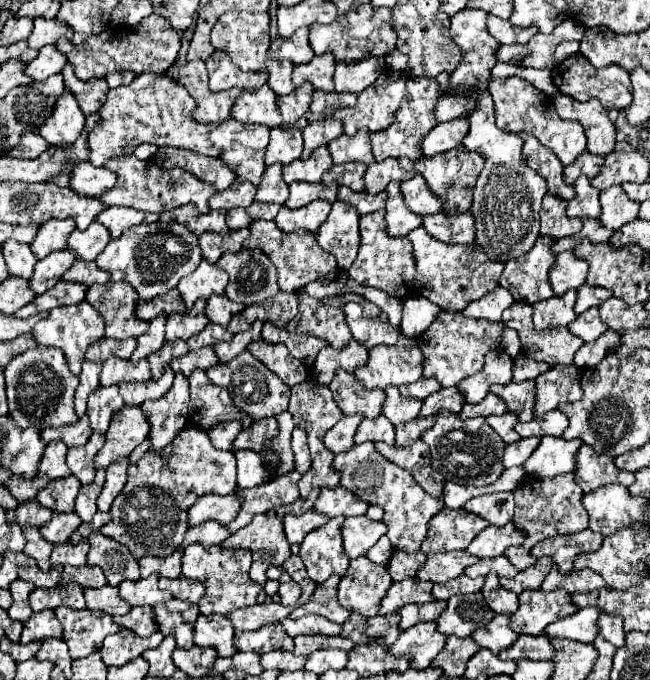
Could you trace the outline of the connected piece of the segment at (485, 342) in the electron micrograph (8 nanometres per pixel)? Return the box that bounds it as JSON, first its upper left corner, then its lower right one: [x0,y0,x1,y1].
[419,312,503,388]

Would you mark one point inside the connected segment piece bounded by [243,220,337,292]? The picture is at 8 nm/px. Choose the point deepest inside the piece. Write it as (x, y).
(298, 259)

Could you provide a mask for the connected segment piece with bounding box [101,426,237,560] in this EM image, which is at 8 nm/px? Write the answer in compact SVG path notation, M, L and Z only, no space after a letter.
M189 426L175 436L173 454L167 462L157 452L145 452L137 464L127 468L127 484L109 510L113 520L101 532L127 546L135 560L143 556L165 558L183 542L189 528L187 510L209 492L231 494L235 488L235 454L217 450L207 432Z

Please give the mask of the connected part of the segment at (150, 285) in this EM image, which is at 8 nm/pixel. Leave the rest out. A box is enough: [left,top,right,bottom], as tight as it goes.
[97,222,201,304]

